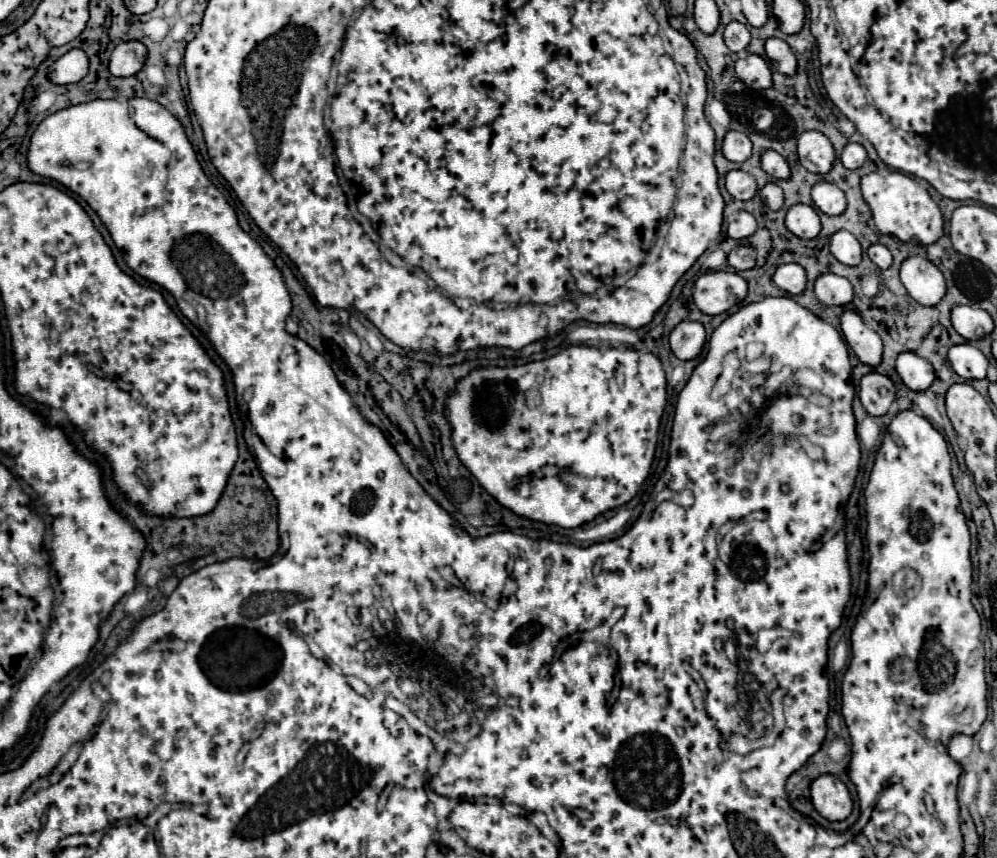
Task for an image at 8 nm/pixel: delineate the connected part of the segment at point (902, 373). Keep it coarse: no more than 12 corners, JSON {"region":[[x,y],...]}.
{"region":[[901,352],[895,368],[911,390],[927,390],[933,366],[913,352]]}

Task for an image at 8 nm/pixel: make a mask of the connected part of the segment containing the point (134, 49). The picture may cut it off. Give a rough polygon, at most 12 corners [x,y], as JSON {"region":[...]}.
{"region":[[139,40],[121,42],[111,54],[109,72],[135,76],[147,60]]}

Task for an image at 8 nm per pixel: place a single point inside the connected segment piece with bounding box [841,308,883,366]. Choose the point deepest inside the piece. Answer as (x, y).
(867, 346)

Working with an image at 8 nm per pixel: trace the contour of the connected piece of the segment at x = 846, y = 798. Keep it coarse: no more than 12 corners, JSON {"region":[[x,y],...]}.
{"region":[[833,774],[811,782],[811,802],[827,820],[853,810],[847,786]]}

